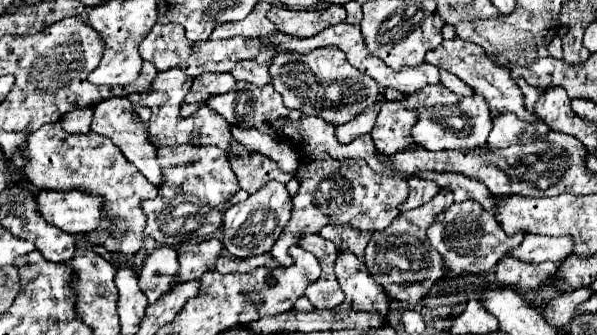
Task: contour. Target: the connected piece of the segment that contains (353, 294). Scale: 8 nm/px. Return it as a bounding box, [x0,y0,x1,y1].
[334,251,390,317]

